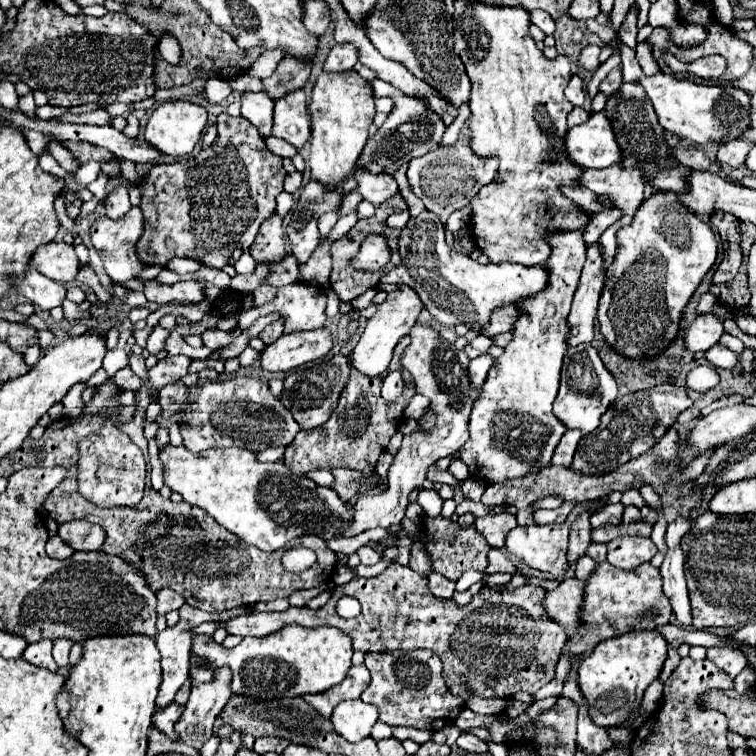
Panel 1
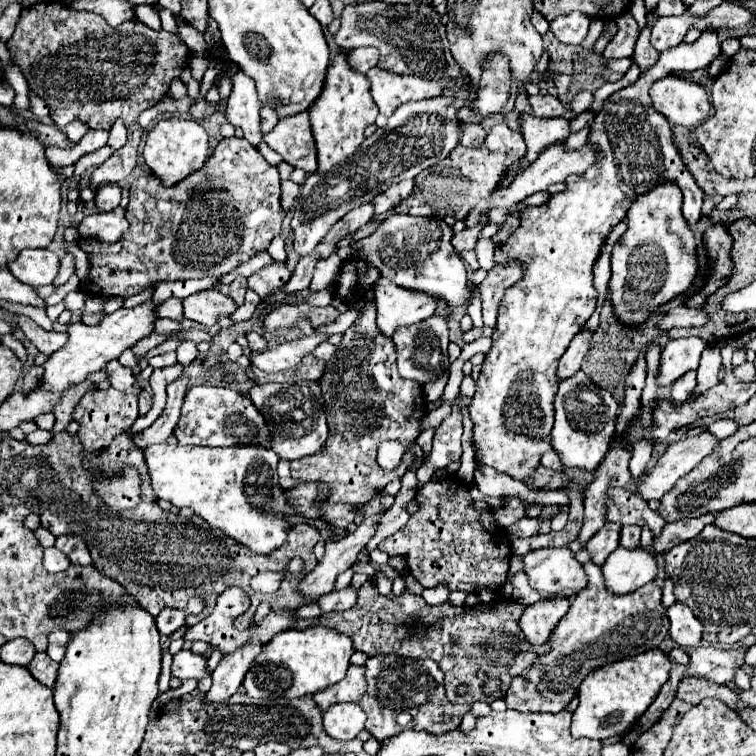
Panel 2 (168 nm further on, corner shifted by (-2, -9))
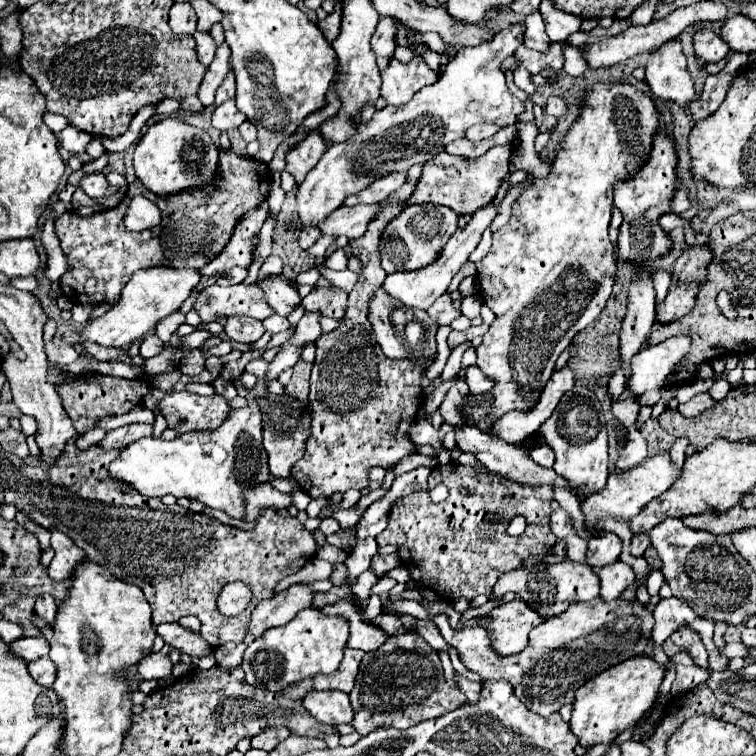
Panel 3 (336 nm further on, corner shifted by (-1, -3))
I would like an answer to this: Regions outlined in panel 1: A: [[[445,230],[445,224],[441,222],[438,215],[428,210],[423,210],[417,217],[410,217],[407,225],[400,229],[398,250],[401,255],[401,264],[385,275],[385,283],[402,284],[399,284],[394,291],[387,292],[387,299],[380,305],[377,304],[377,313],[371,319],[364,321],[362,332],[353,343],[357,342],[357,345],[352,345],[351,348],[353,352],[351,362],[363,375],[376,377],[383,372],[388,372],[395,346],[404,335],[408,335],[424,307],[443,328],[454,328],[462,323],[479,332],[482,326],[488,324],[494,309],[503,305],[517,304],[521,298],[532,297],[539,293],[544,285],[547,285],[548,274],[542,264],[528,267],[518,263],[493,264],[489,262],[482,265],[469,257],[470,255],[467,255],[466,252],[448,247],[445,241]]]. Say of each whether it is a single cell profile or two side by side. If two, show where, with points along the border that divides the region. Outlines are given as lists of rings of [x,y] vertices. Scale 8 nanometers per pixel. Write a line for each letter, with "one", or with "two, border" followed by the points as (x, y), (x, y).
A: two, border (402, 284), (410, 286), (424, 306)

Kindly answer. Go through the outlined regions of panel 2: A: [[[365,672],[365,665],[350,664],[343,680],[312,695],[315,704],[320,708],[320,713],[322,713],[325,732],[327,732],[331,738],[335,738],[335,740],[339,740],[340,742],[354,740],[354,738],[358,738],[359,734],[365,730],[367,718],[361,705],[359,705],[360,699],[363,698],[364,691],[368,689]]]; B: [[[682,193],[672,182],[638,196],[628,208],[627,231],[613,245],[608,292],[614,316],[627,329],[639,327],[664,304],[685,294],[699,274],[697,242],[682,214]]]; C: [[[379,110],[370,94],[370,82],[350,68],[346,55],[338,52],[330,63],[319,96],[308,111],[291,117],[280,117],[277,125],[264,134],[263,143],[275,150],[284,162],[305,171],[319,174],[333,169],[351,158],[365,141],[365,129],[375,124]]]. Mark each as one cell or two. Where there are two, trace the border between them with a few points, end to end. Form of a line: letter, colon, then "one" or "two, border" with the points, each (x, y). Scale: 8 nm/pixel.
A: two, border (358, 703), (336, 703), (330, 705), (322, 713)
B: one
C: two, border (308, 111), (307, 115), (316, 151), (316, 170)

